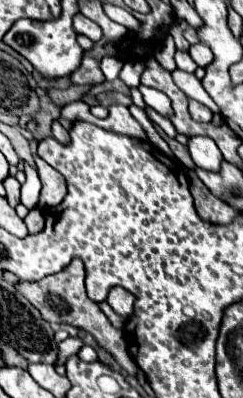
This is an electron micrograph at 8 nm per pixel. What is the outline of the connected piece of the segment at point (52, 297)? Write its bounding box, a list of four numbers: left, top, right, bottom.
[16,259,138,377]

